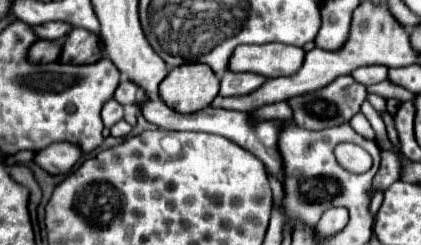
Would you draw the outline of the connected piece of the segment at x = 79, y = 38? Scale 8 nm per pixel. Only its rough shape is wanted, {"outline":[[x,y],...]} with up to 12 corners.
{"outline":[[72,29],[62,47],[62,63],[96,63],[102,39]]}

